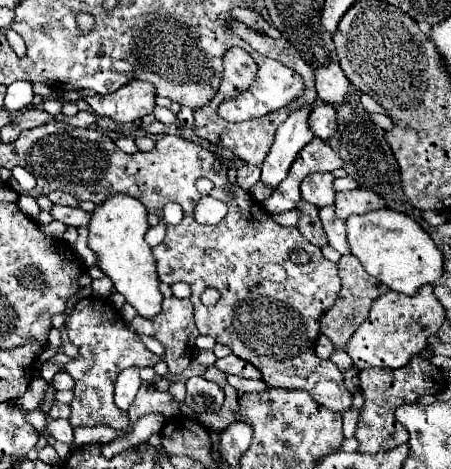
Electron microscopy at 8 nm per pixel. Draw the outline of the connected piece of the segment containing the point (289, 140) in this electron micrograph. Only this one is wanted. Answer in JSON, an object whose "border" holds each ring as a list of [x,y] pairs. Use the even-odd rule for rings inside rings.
{"border":[[[304,106],[288,116],[288,120],[278,128],[276,140],[272,144],[270,154],[266,156],[262,168],[260,182],[272,188],[272,192],[278,188],[278,184],[288,176],[288,170],[292,162],[296,160],[302,146],[314,136],[308,128],[308,116],[310,106]]]}

